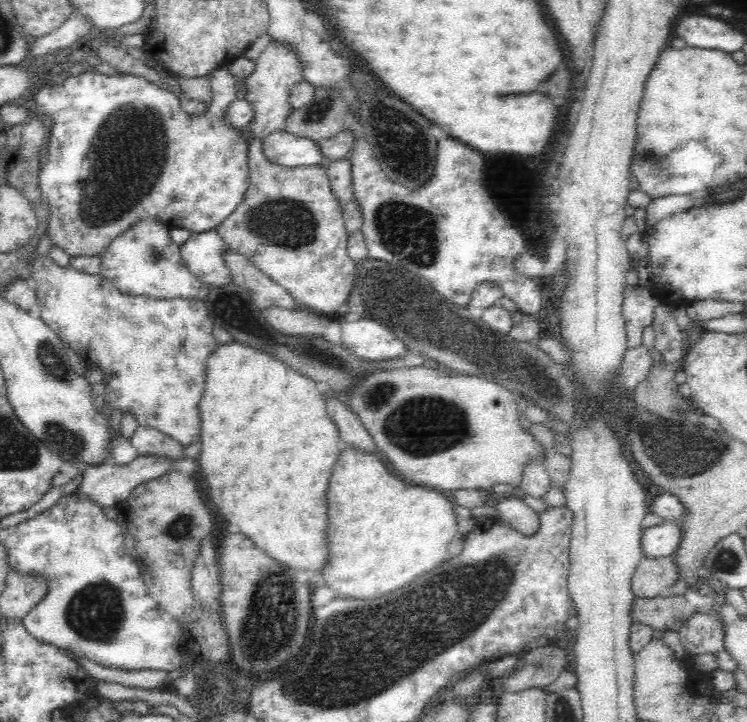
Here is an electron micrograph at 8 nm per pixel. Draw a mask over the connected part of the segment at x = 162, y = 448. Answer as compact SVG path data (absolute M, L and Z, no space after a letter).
M139 425L130 439L140 455L158 453L179 459L184 454L184 447L174 437L150 425Z

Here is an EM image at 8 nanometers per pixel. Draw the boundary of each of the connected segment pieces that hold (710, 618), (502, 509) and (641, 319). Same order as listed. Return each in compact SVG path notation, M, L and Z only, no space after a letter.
M717 607L709 611L698 612L695 616L686 619L678 632L688 657L698 653L725 650L727 623Z
M520 494L498 500L494 510L496 510L494 518L502 519L526 537L535 536L540 530L540 512L526 505Z
M626 286L622 315L626 319L629 348L642 344L642 330L653 322L654 310L660 301L653 295L653 288Z

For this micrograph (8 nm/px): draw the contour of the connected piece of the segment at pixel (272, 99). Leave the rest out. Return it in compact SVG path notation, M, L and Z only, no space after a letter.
M272 39L270 44L255 60L256 71L246 79L245 100L254 105L256 119L249 125L253 139L264 139L272 132L286 129L286 120L290 114L290 96L298 82L305 78L305 62L294 45L286 41Z

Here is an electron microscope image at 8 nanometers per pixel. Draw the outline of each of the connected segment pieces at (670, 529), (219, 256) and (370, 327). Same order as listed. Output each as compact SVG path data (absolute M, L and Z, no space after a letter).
M662 521L643 530L643 553L651 558L676 556L685 538L682 525L676 521Z
M216 229L191 233L181 245L180 253L186 267L197 276L219 287L232 283L232 273L226 263L226 252L231 250Z
M348 318L340 322L341 341L357 357L381 361L400 357L407 351L396 334L381 322L369 318Z

